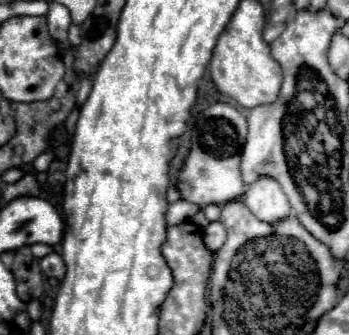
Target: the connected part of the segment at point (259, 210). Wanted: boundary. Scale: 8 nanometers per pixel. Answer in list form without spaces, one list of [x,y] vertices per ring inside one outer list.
[[[262,176],[254,184],[248,186],[242,202],[250,208],[250,212],[268,224],[278,224],[292,214],[288,198],[284,196],[280,184],[270,176]]]

